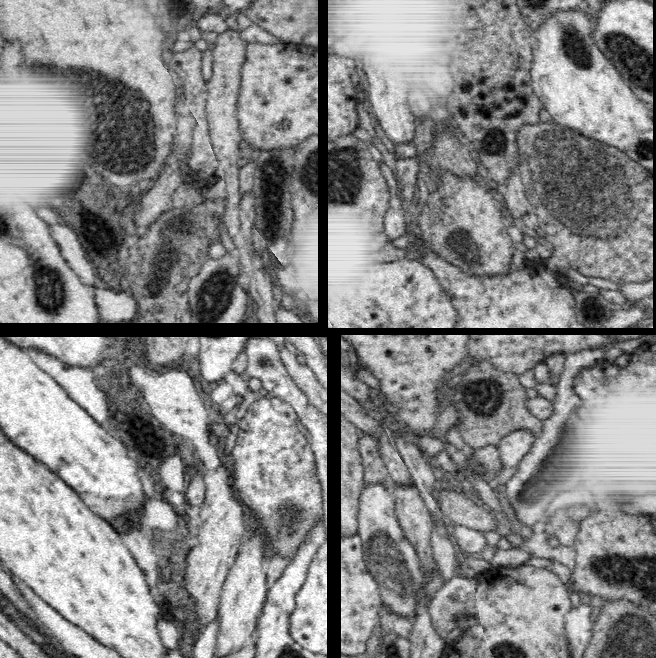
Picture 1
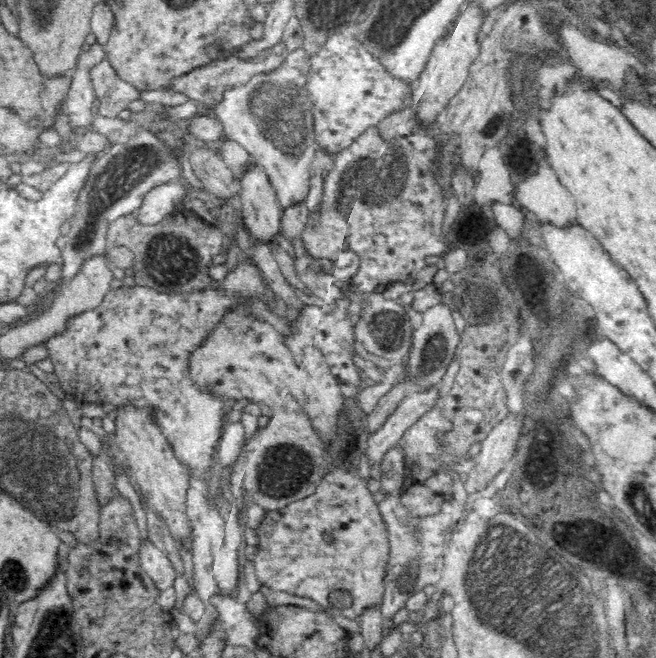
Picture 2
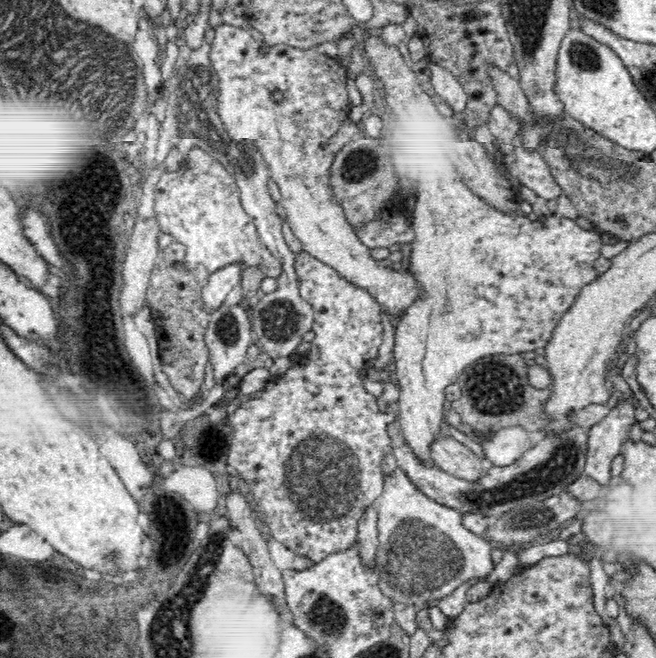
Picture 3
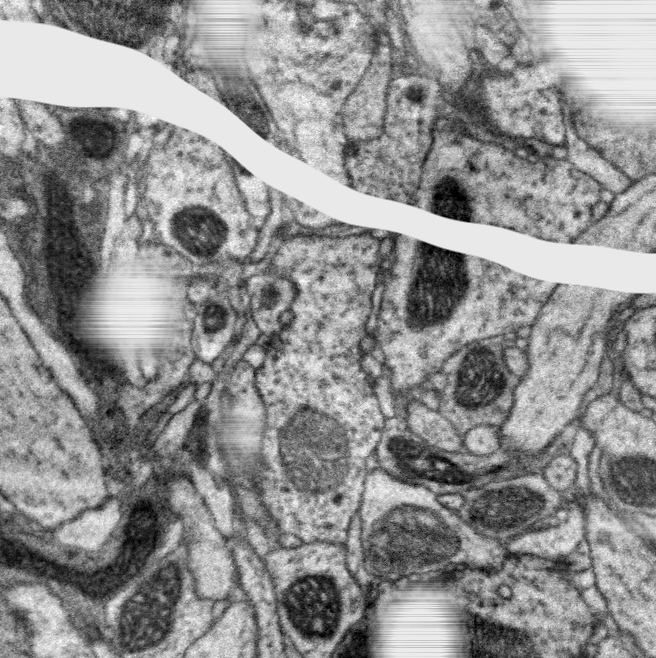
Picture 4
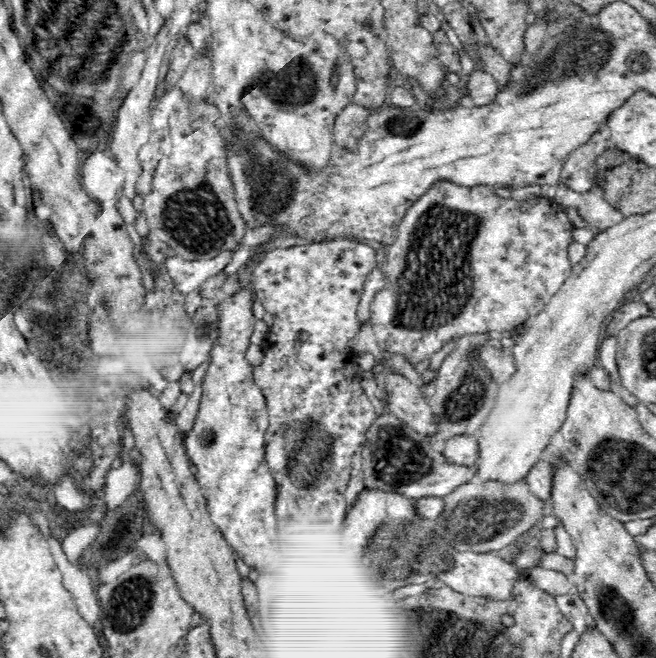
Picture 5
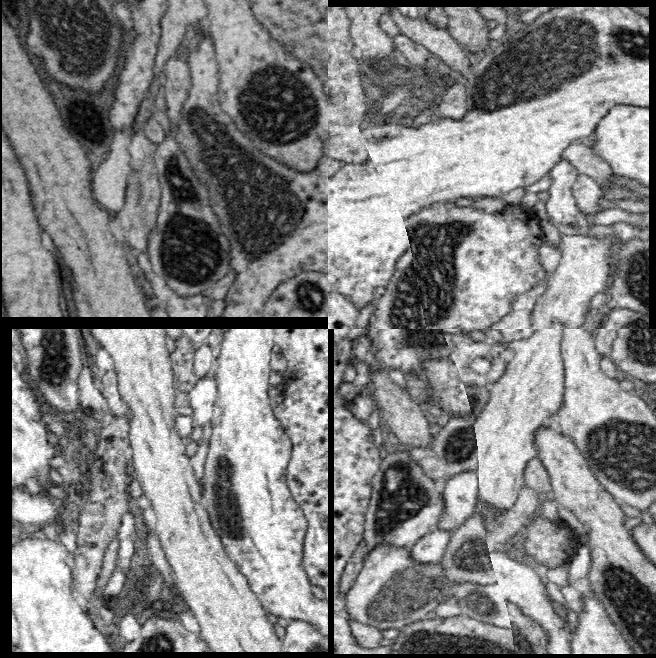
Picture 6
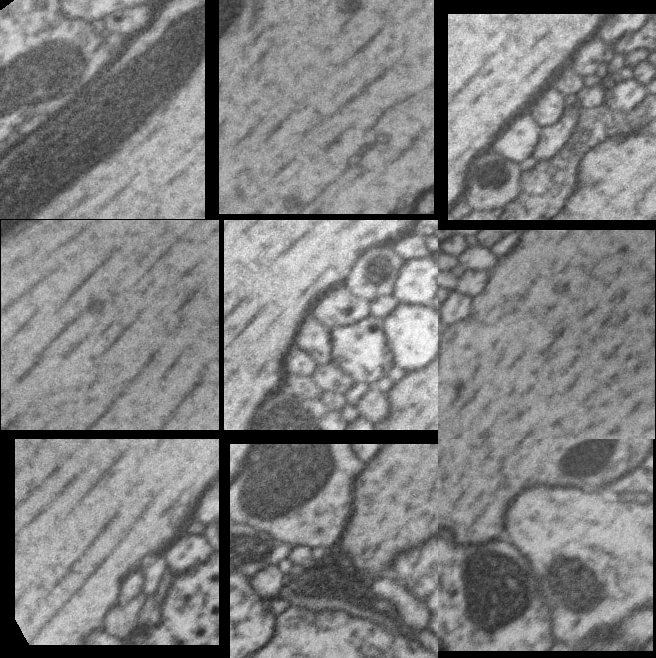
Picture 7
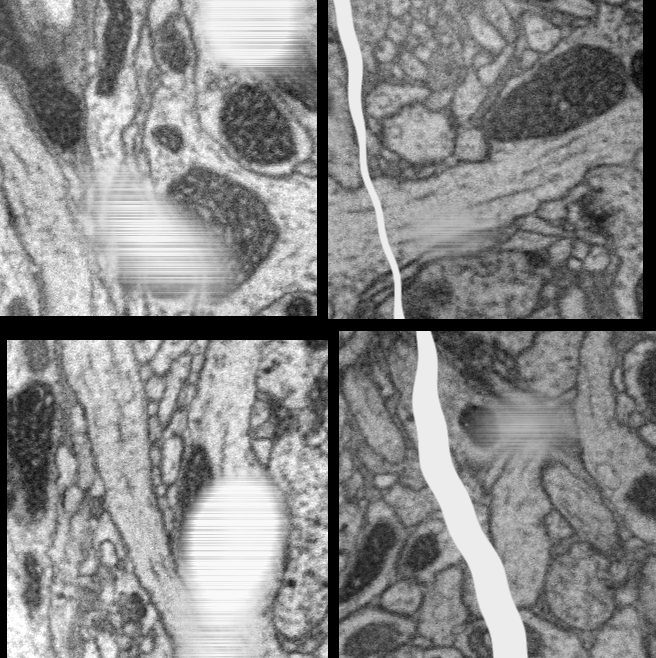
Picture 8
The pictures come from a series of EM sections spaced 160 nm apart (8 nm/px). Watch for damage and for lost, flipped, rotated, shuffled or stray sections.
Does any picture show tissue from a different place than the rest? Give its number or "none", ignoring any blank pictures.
7

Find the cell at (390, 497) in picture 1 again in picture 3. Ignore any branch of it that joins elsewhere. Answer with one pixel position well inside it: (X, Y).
(425, 553)

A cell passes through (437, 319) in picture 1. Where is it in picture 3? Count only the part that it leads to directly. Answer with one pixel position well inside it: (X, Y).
(281, 105)

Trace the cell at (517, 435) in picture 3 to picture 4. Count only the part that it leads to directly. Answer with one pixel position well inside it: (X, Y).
(481, 440)

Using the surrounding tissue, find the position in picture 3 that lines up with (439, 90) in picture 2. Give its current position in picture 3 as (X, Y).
(274, 571)

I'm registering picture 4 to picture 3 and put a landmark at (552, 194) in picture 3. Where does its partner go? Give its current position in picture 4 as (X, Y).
(561, 140)

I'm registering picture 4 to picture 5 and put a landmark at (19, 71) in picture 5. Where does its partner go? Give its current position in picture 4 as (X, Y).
(51, 8)

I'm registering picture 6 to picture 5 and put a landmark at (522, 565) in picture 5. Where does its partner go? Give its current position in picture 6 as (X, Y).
(534, 560)

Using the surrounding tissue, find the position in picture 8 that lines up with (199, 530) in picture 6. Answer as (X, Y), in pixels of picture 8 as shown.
(174, 575)

